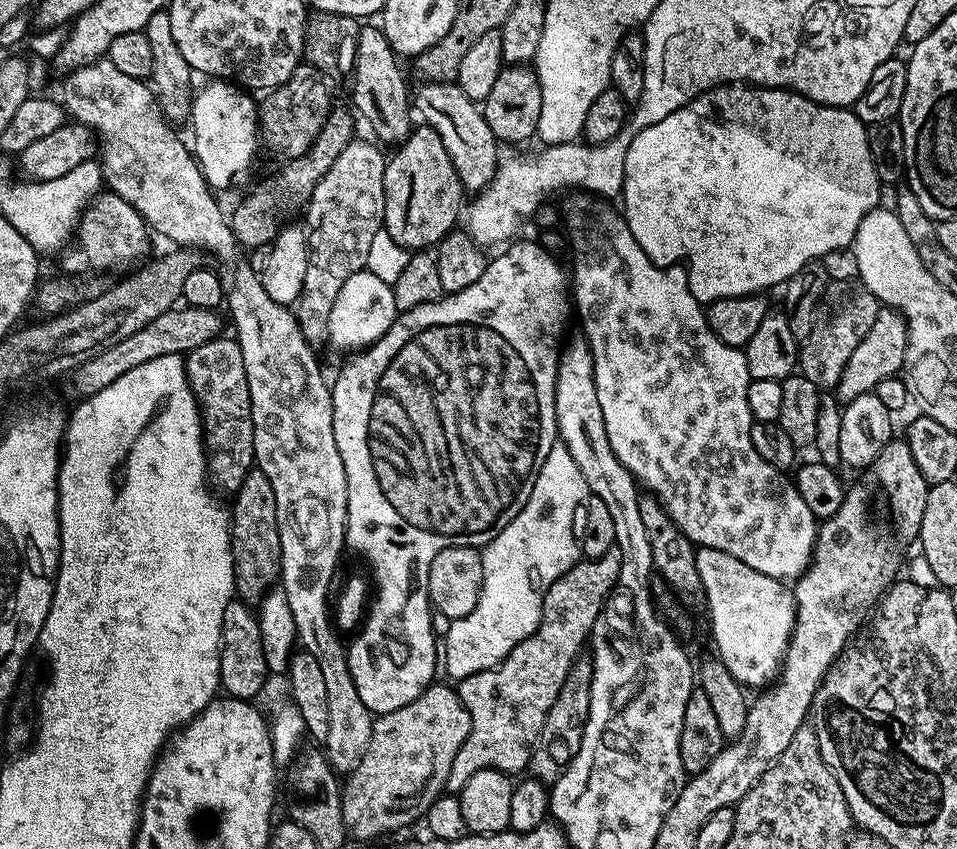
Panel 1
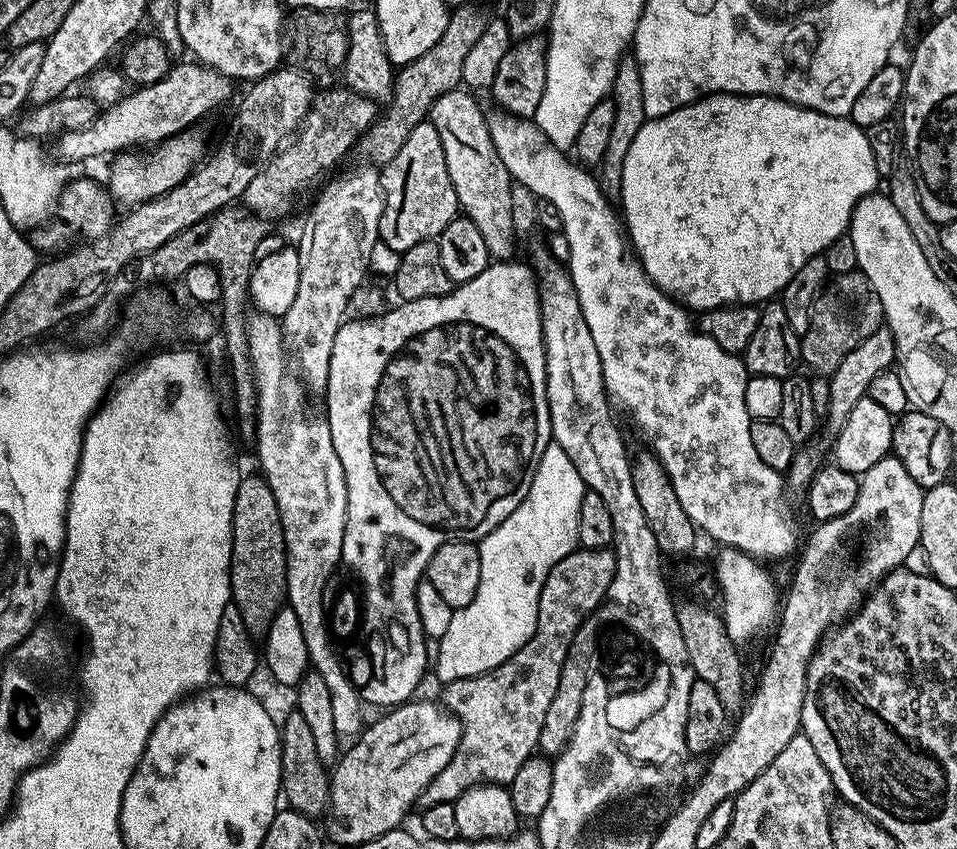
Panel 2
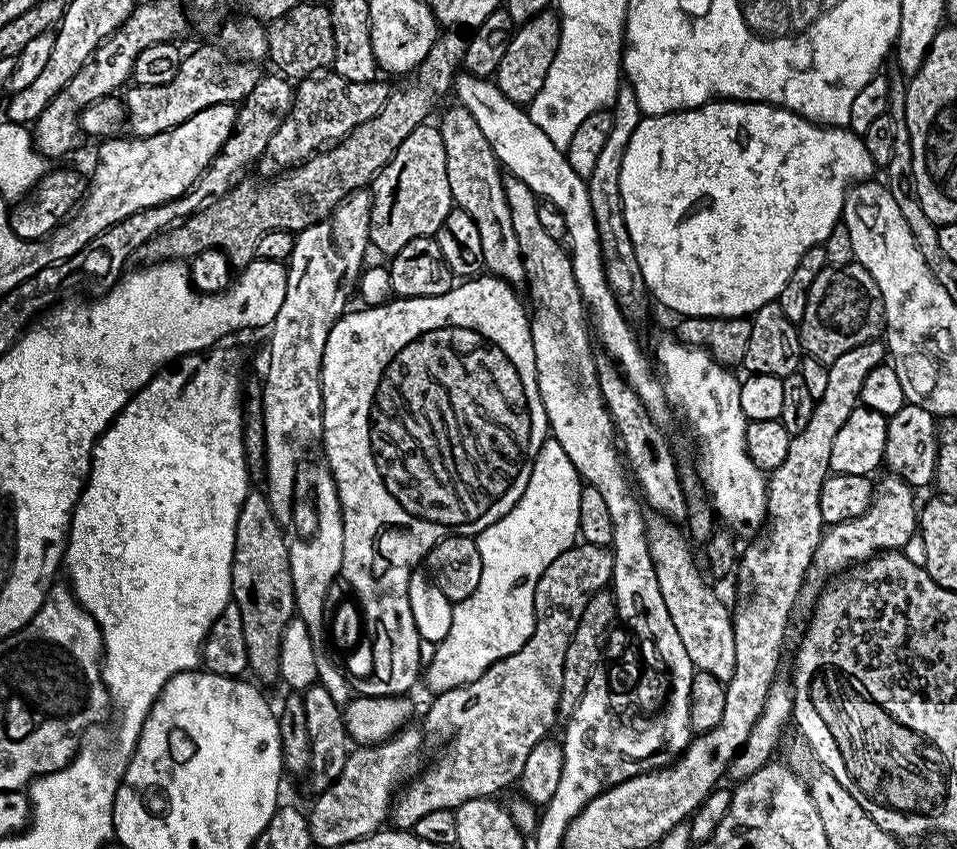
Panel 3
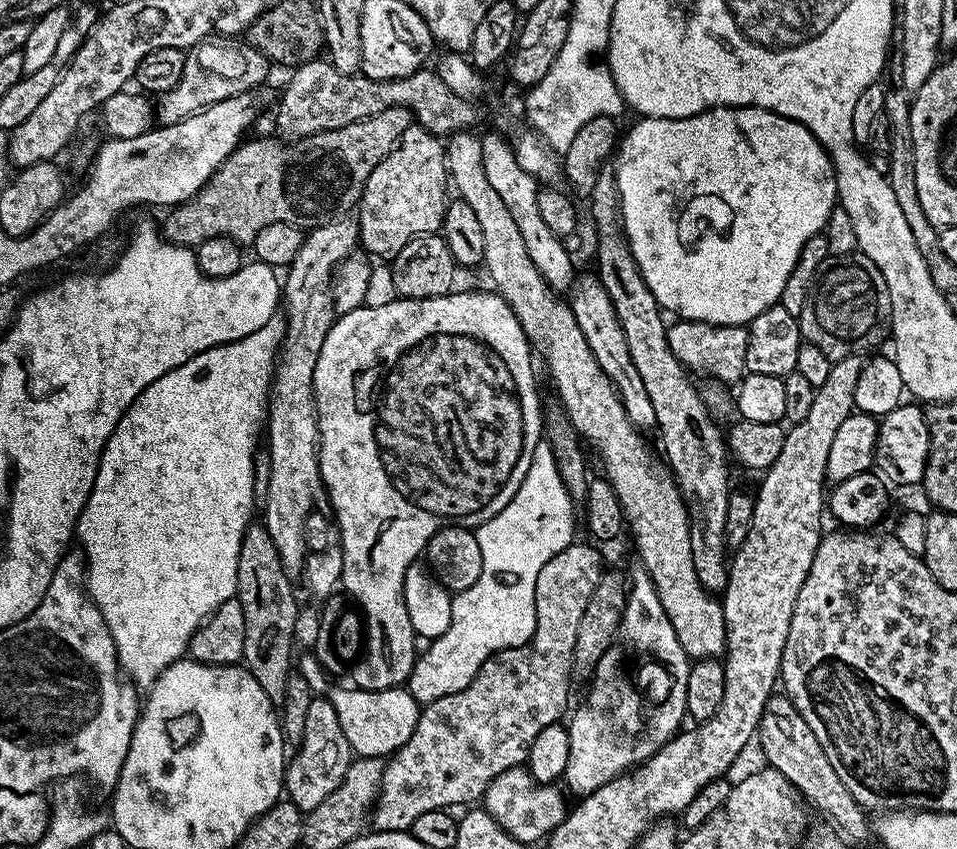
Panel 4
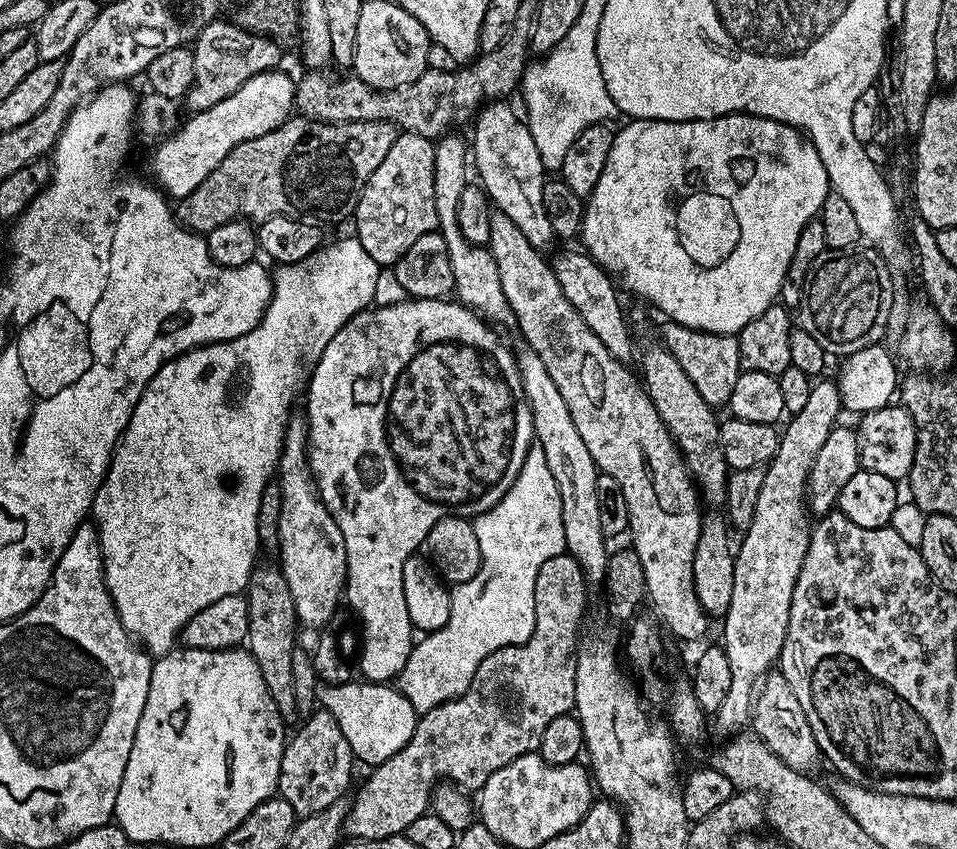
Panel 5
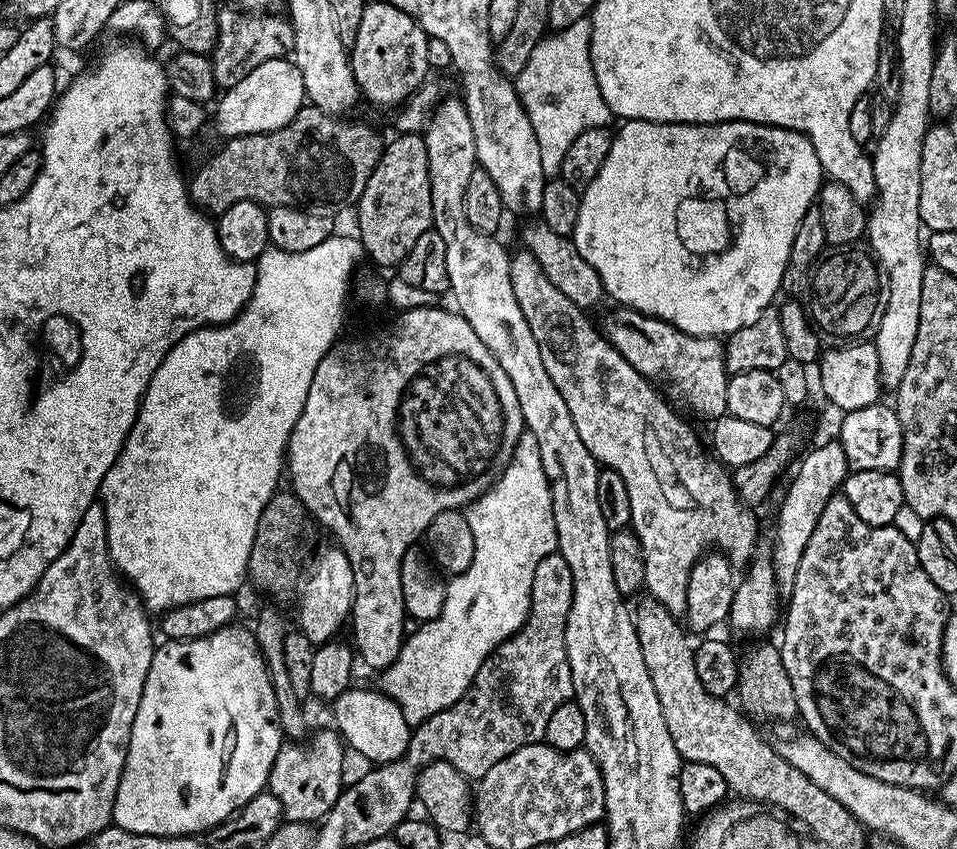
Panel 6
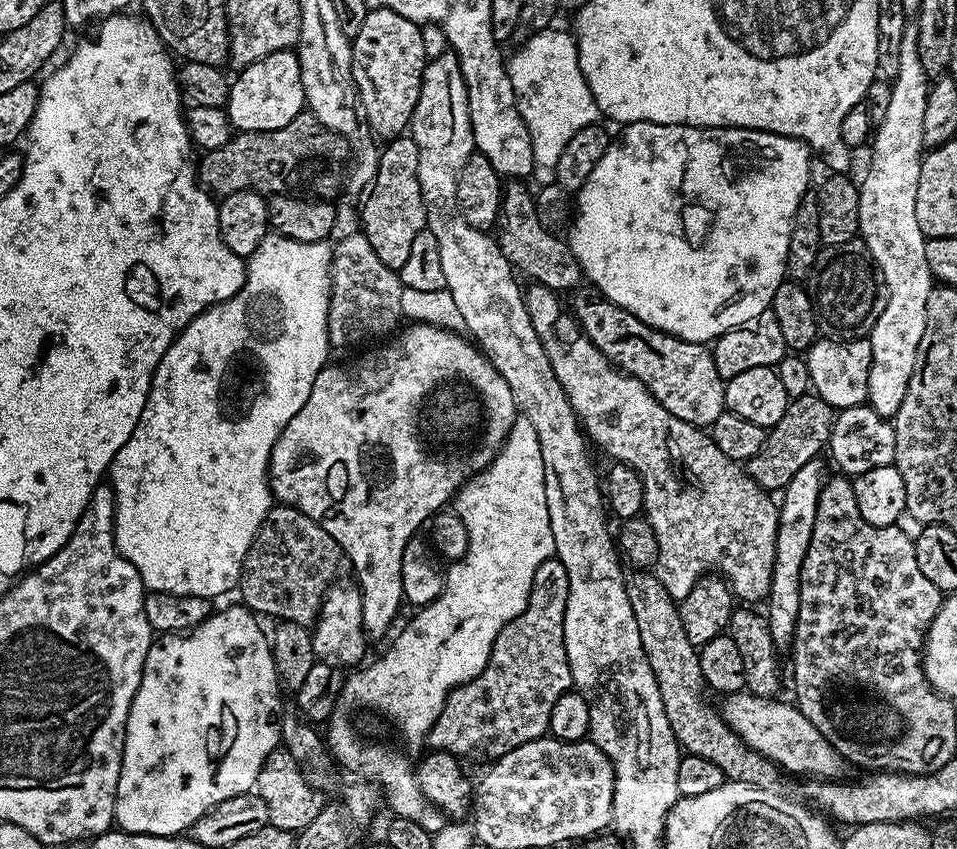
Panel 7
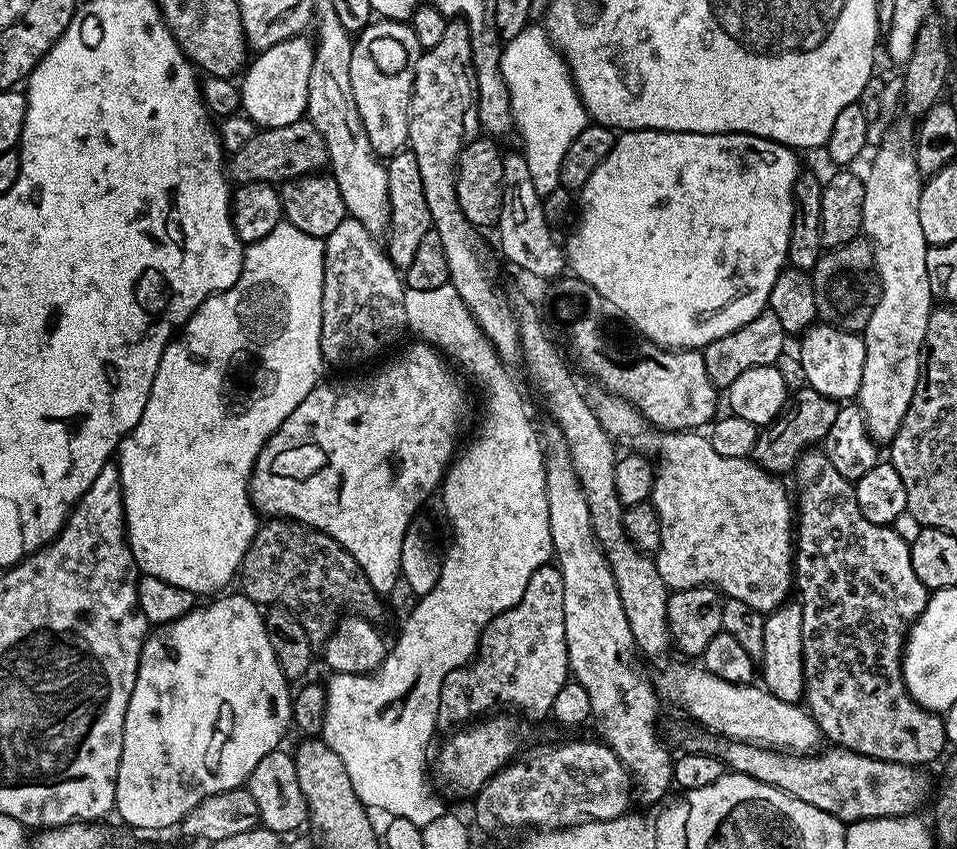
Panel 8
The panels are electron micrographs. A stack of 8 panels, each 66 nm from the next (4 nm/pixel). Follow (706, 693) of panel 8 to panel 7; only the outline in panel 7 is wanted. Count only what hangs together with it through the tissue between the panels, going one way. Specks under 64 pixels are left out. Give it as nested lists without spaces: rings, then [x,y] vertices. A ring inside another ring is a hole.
[[[747,690],[742,692],[730,692],[723,697],[724,705],[719,705],[718,711],[738,734],[738,738],[746,746],[750,746],[758,754],[762,754],[768,760],[773,760],[777,768],[785,773],[797,772],[800,776],[812,776],[817,781],[839,781],[846,769],[844,755],[826,738],[822,738],[822,730],[802,714],[795,703],[783,704],[783,699],[755,696]]]

